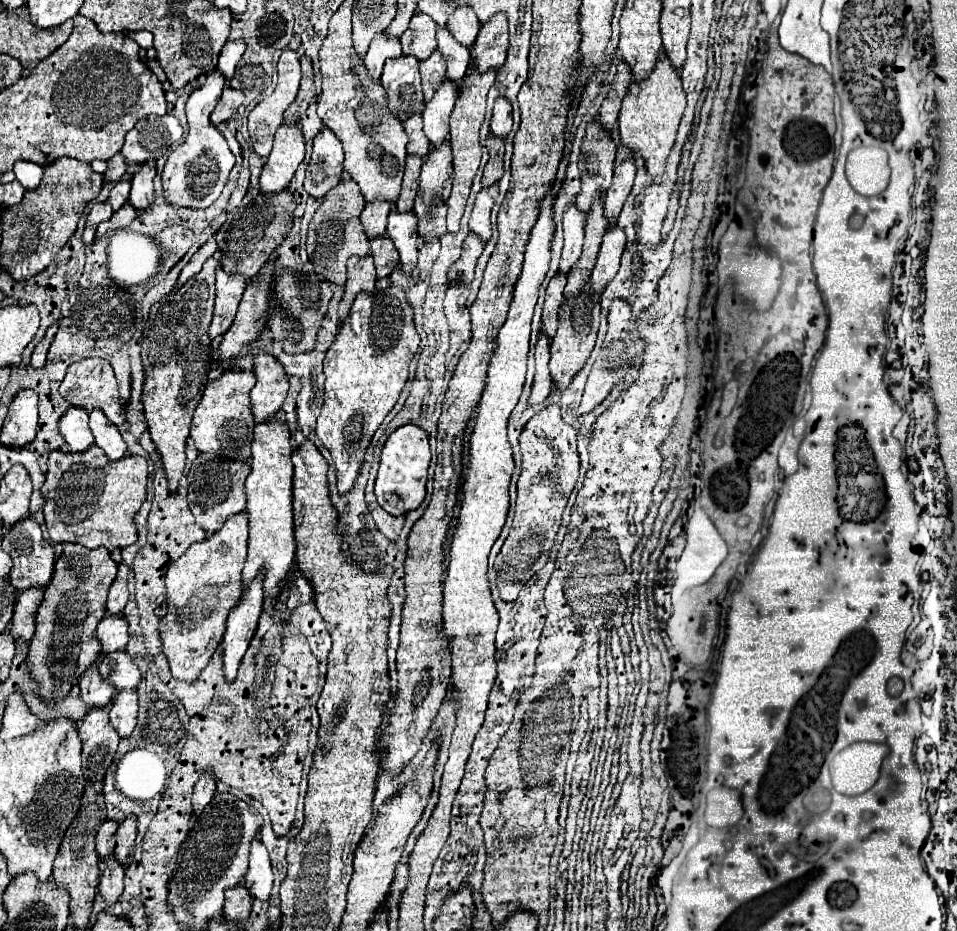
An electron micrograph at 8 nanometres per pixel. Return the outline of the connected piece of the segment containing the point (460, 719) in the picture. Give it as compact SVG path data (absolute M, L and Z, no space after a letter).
M552 182L548 186L548 194L540 200L540 214L528 236L528 244L524 250L524 266L514 284L514 298L508 310L508 318L498 332L496 350L488 368L488 382L476 410L476 426L474 426L470 448L468 448L468 468L466 468L462 508L460 508L458 526L450 546L448 574L444 580L442 618L444 618L444 634L448 636L446 640L450 644L450 658L452 658L450 692L454 694L454 702L456 702L456 728L450 740L450 756L442 772L438 804L428 820L428 826L424 828L424 832L418 836L414 844L414 850L408 860L408 868L432 868L444 842L450 836L452 800L464 776L464 766L470 756L474 736L482 726L488 696L496 678L494 634L498 626L498 614L492 604L486 568L488 568L490 548L500 536L500 530L506 522L506 512L508 512L508 484L514 470L514 460L512 460L512 450L506 436L506 424L508 424L508 416L512 408L516 406L522 394L522 384L526 378L530 322L532 322L534 306L538 300L540 284L544 282L544 276L550 266L550 254L552 254L550 246L554 238L554 204L558 200L556 188L558 188L558 182Z

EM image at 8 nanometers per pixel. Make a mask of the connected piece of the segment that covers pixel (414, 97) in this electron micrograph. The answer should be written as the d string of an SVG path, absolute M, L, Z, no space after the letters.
M400 56L384 64L380 84L386 90L388 110L406 122L412 114L424 108L424 98L420 92L420 72L418 60L412 56Z

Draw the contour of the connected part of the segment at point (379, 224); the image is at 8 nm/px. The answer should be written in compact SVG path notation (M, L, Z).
M380 200L380 204L366 204L362 214L360 214L360 222L364 228L364 234L368 238L378 238L386 234L386 218L388 218L388 204L384 204L384 200Z

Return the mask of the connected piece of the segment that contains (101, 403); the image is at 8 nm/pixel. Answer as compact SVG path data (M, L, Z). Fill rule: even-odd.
M84 358L84 360L78 360L76 364L68 366L66 376L60 382L60 394L72 406L78 406L78 408L84 408L84 410L92 410L92 406L98 406L106 414L106 418L114 426L118 426L118 428L124 424L124 418L126 418L124 404L120 400L118 382L114 378L114 370L112 370L112 366L110 366L108 360L102 360L102 358Z

